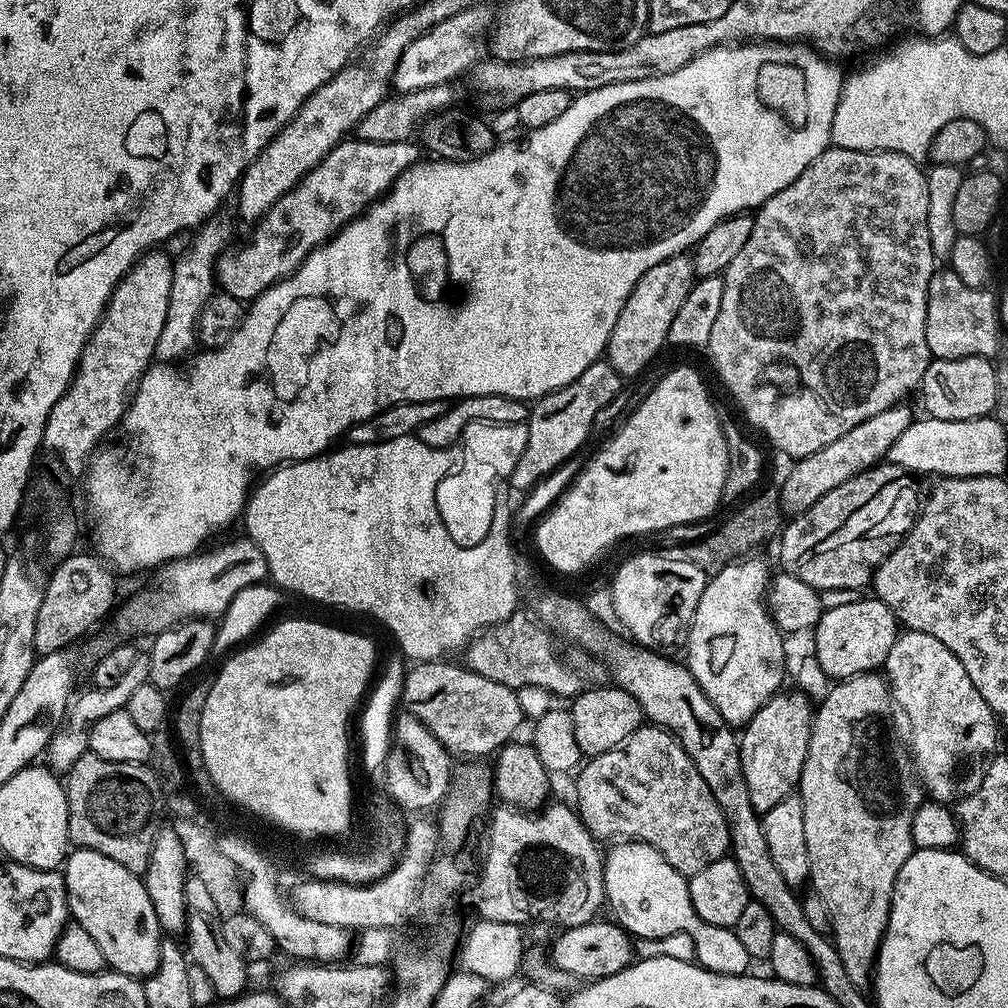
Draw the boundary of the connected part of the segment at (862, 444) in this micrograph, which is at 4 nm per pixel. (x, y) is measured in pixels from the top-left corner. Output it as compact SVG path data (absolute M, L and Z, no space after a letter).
M907 403L895 404L893 408L882 410L874 414L874 418L858 422L854 430L846 430L830 446L822 446L814 454L797 459L796 464L788 472L784 485L779 485L780 504L783 511L788 514L799 514L805 512L818 498L830 494L842 482L854 478L859 472L865 472L868 468L877 467L887 457L890 446L898 442L902 430L906 430L912 424L914 413L908 409Z

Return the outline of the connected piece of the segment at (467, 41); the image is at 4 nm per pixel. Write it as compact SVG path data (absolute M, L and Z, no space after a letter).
M478 2L467 12L459 12L446 22L438 22L426 34L414 38L406 50L402 50L402 58L398 58L398 66L392 75L391 87L397 93L422 90L426 86L451 84L457 78L481 63L486 56L486 37L494 24L494 12Z

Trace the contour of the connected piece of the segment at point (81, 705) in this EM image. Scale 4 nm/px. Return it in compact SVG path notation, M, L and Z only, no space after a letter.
M137 654L134 658L134 663L130 666L129 672L116 685L106 686L105 688L92 686L89 687L89 692L82 693L83 691L81 691L73 699L70 711L66 717L66 723L57 732L56 737L48 743L46 760L53 772L67 774L71 770L74 764L78 762L78 758L82 758L82 754L89 751L88 731L94 726L94 722L98 722L98 718L106 718L106 714L111 712L127 709L130 702L130 694L134 694L134 690L138 690L138 686L149 683L149 674L150 662L147 655Z

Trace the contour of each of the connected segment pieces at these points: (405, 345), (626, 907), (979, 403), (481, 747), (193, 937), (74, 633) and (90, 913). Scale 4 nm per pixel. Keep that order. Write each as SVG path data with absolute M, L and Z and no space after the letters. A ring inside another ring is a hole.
M733 42L731 44L721 44L706 50L698 58L686 62L686 66L682 66L682 70L674 70L674 74L651 76L650 78L642 78L638 82L618 82L610 86L595 88L589 92L579 93L570 102L570 106L566 106L565 112L559 115L558 118L554 118L554 122L549 122L541 128L531 129L525 135L528 137L521 144L512 145L500 142L489 152L473 160L445 160L443 158L428 158L432 160L427 160L427 158L424 158L415 164L411 164L392 183L392 189L385 196L381 196L379 200L373 202L360 216L355 216L332 239L315 248L285 280L279 280L274 286L267 288L257 300L251 301L247 305L240 325L234 330L231 338L222 346L204 348L197 351L184 364L189 363L185 368L178 368L182 366L177 366L172 362L156 362L153 363L152 367L145 370L144 376L136 387L135 394L132 396L132 401L128 404L128 409L124 411L124 417L120 419L118 425L120 440L124 444L105 443L89 460L86 469L86 477L88 476L88 508L92 511L92 540L96 543L97 548L95 548L95 551L120 574L132 572L135 568L153 567L152 569L155 569L157 566L167 564L169 560L182 560L185 556L199 553L202 548L200 543L203 540L210 539L215 532L220 532L223 528L230 527L235 520L237 523L241 519L244 506L248 502L250 489L254 484L252 475L255 474L256 468L272 470L289 462L310 460L327 453L337 443L335 440L339 436L341 439L341 437L347 434L353 424L366 422L366 418L374 418L374 414L378 414L395 404L401 404L402 402L430 402L431 400L455 402L466 396L485 396L486 394L498 394L499 396L509 396L515 400L535 402L541 396L549 396L551 392L557 392L559 388L565 388L570 382L574 382L574 378L578 378L578 374L582 374L582 370L586 370L586 366L590 366L595 360L599 360L605 355L608 339L614 330L614 322L618 322L618 314L622 314L622 306L626 302L626 298L630 298L638 278L642 278L642 274L646 274L646 270L650 270L650 266L658 266L658 262L666 262L666 258L687 253L689 249L700 243L703 236L710 234L710 230L714 230L714 226L718 226L718 222L722 222L728 216L739 216L747 213L749 210L759 208L771 196L778 194L778 190L786 190L786 186L790 186L790 182L794 182L798 178L798 174L802 174L802 170L806 170L806 166L810 166L810 162L814 162L814 158L818 158L818 154L822 154L828 149L832 144L834 110L838 106L840 90L846 79L845 73L840 73L832 64L835 63L831 59L825 58L815 48L804 42ZM304 308L320 309L317 312L308 313L304 312ZM276 336L280 340L288 340L288 352L292 356L308 356L315 348L316 353L313 354L312 360L290 361L288 372L280 372L275 376L268 367L271 366L272 359L276 356Z
M625 840L611 845L604 856L604 899L612 907L615 923L633 937L650 939L661 931L660 920L681 920L683 931L693 938L695 963L700 967L726 974L743 976L749 971L750 959L733 929L702 922L690 902L688 880L654 846L640 840Z
M967 356L949 360L929 359L926 374L920 379L918 396L924 399L924 408L934 420L973 420L991 417L998 398L998 368L987 356Z
M443 659L417 663L404 678L403 711L414 714L442 742L453 758L488 758L513 739L519 724L525 723L518 706L516 689L502 682L482 678L467 666L459 668ZM489 755L489 756L488 756ZM460 756L460 757L459 757ZM488 756L488 757L484 757Z
M195 874L189 875L186 882L186 922L184 924L186 937L188 936L186 948L189 957L195 967L202 970L219 999L232 999L247 991L248 970L246 967L248 964L242 955L235 953L231 945L227 943L227 939L223 937L221 921L217 903L214 902L202 878Z
M83 550L77 551L64 560L59 561L51 569L46 586L46 594L42 594L42 606L38 610L38 622L34 625L34 646L40 656L54 654L71 649L75 640L80 640L99 620L104 620L117 607L116 579L117 573L99 555L87 556Z
M89 848L69 851L62 865L62 875L68 891L68 910L71 919L80 924L82 930L87 930L94 942L98 942L105 965L113 972L137 978L146 978L154 974L160 961L162 929L158 922L158 914L154 914L154 906L150 902L150 894L143 879L126 870L126 866L118 866L114 858L106 858L106 854L98 854L98 850Z

